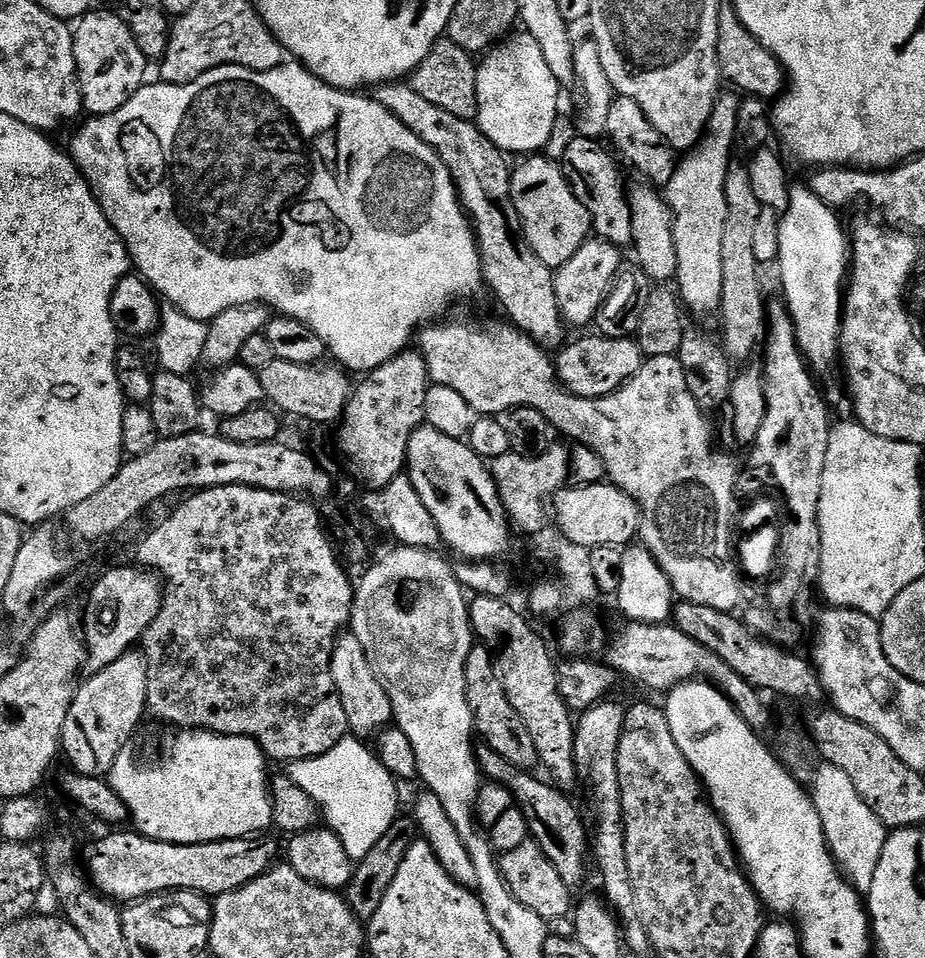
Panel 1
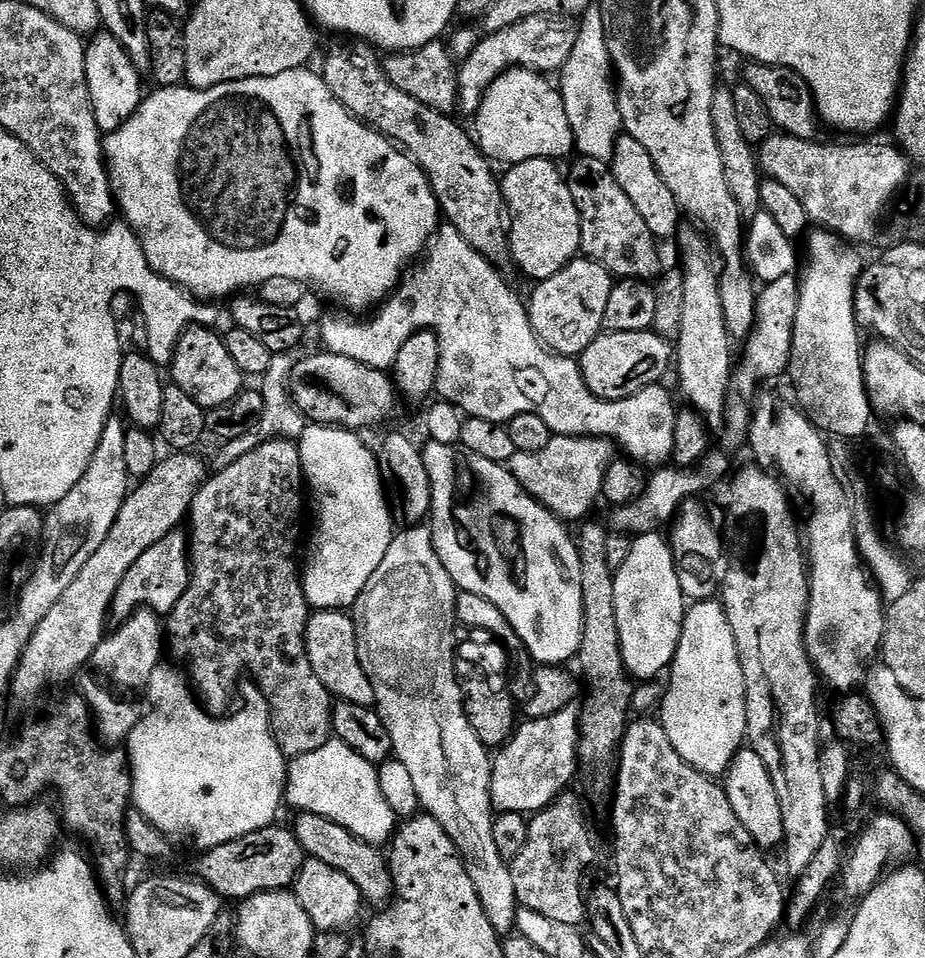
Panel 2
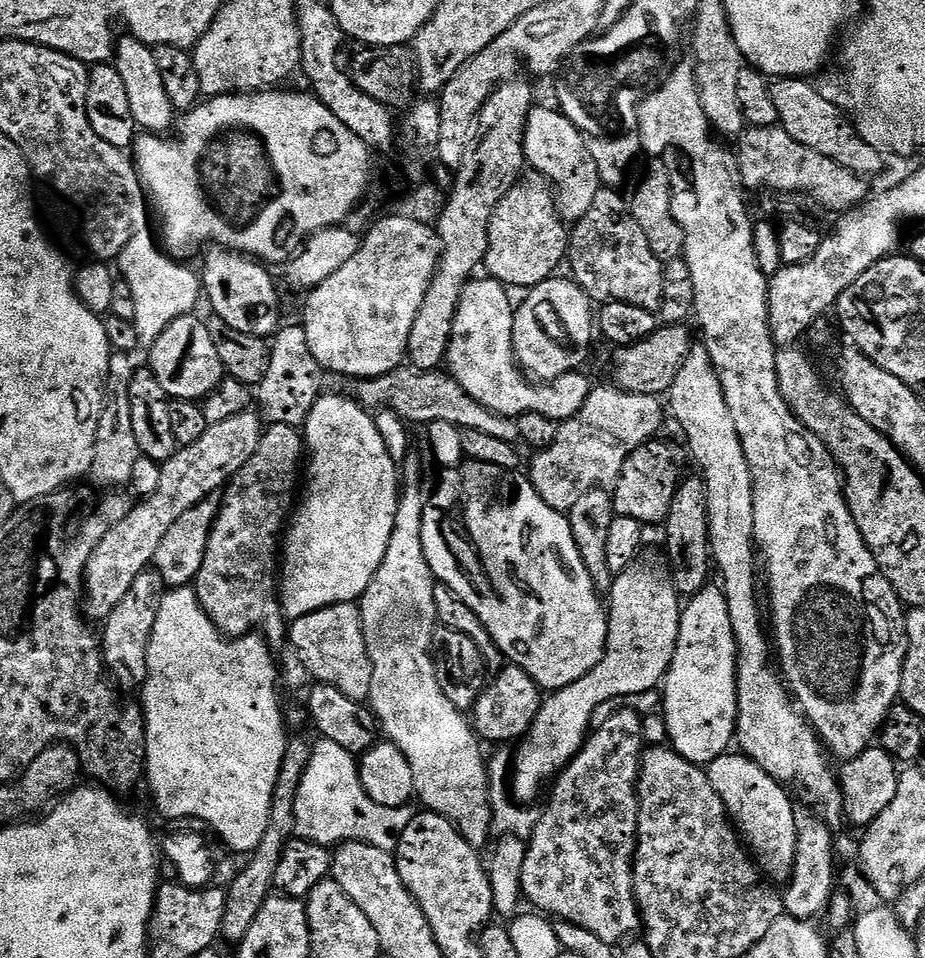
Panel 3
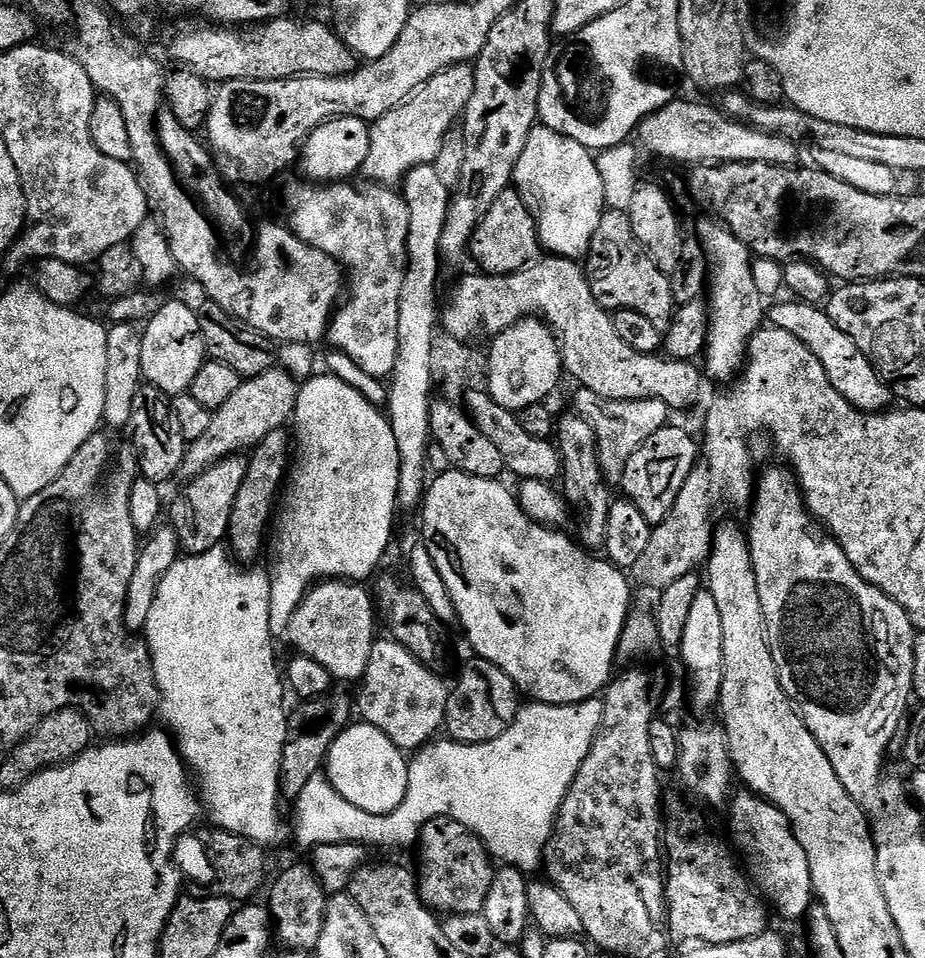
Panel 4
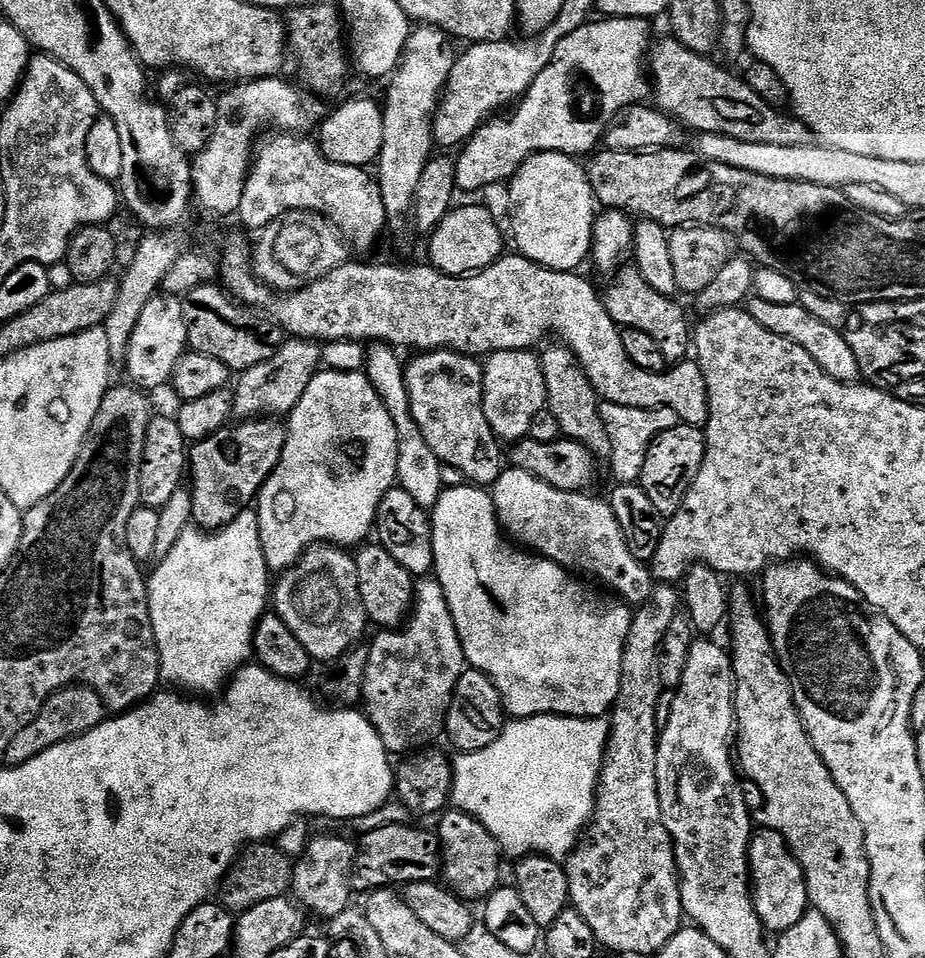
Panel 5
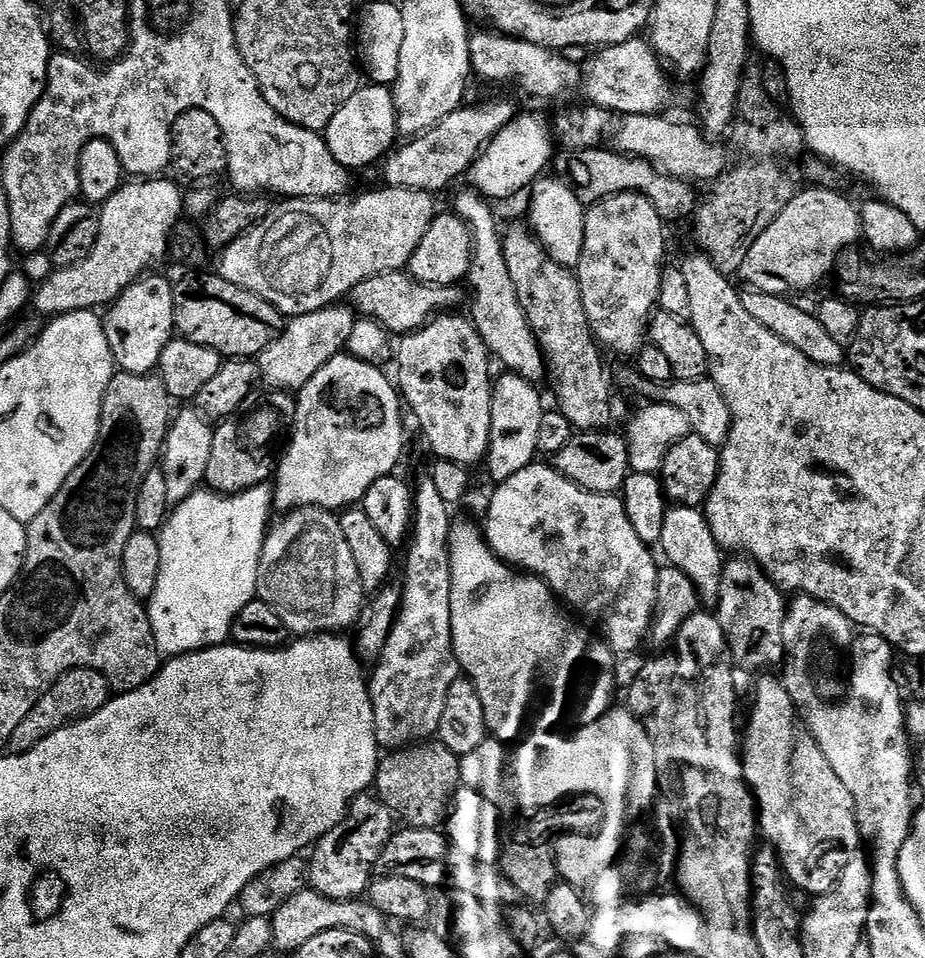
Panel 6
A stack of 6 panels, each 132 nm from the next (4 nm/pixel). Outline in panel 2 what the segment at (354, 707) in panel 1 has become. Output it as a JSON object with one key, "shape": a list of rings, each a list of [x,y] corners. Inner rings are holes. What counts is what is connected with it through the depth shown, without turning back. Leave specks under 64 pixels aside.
{"shape":[[[313,611],[308,617],[304,641],[310,666],[314,666],[314,674],[322,678],[322,686],[326,686],[329,694],[345,704],[357,704],[363,708],[372,708],[375,705],[374,686],[368,677],[367,667],[358,658],[356,627],[347,611]]]}

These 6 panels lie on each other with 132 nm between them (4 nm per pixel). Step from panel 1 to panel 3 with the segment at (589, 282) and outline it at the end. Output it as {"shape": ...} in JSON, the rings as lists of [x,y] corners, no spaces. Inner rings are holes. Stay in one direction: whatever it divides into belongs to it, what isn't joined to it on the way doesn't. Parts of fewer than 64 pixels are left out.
{"shape":[[[553,278],[543,280],[537,288],[527,289],[524,301],[519,301],[515,309],[512,345],[516,362],[524,369],[533,381],[551,382],[562,378],[568,372],[583,369],[588,360],[588,351],[592,348],[592,332],[594,336],[594,301],[576,285],[571,278]]]}

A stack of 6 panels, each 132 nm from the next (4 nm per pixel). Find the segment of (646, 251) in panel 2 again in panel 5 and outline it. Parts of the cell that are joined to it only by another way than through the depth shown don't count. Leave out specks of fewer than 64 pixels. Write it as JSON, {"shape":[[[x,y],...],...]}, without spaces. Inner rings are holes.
{"shape":[[[625,266],[611,277],[612,285],[608,289],[603,289],[602,299],[604,308],[610,314],[610,318],[621,329],[633,328],[642,330],[658,342],[658,350],[662,350],[665,361],[669,365],[678,364],[687,361],[690,356],[690,349],[694,344],[694,332],[688,328],[688,316],[684,313],[684,308],[670,296],[658,294],[646,278],[635,266]]]}

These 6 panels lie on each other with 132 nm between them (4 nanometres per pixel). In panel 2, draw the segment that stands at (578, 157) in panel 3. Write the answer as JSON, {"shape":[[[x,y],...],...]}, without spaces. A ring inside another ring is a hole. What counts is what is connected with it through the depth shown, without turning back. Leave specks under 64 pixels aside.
{"shape":[[[513,66],[507,71],[501,73],[501,75],[499,75],[499,77],[497,77],[497,79],[493,81],[491,86],[488,87],[483,96],[483,101],[479,104],[478,111],[474,114],[474,120],[476,120],[476,124],[474,126],[475,129],[473,128],[475,134],[474,139],[478,146],[482,149],[488,160],[495,163],[504,162],[504,165],[511,166],[517,164],[518,162],[533,160],[534,158],[538,157],[541,157],[544,160],[556,162],[559,161],[558,158],[564,158],[568,155],[568,157],[571,157],[573,155],[573,152],[575,151],[575,146],[572,128],[570,128],[568,117],[566,116],[566,112],[564,111],[564,104],[561,98],[561,94],[559,92],[559,89],[553,83],[551,85],[547,80],[549,79],[541,73],[530,71],[528,68]]]}

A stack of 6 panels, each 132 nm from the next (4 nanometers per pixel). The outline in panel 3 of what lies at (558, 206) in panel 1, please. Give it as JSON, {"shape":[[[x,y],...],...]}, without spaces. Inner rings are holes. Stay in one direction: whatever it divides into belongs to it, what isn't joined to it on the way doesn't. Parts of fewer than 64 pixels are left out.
{"shape":[[[533,170],[525,171],[514,182],[514,186],[498,202],[494,214],[490,218],[490,230],[488,231],[488,249],[484,255],[483,267],[488,268],[487,275],[507,286],[509,289],[537,288],[543,280],[553,279],[557,275],[556,267],[565,263],[568,254],[568,241],[570,239],[569,229],[566,221],[560,215],[556,207],[556,192],[553,184],[542,173]]]}

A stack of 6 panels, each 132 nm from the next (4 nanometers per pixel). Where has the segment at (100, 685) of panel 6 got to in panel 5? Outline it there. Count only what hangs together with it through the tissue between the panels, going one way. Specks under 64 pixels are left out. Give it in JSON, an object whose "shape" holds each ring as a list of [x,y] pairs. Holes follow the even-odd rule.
{"shape":[[[83,686],[63,688],[61,692],[55,692],[47,700],[40,713],[34,718],[34,722],[30,722],[30,726],[26,726],[26,730],[20,731],[15,736],[14,742],[10,742],[3,763],[8,766],[15,766],[30,762],[30,758],[50,750],[50,746],[58,746],[62,742],[94,730],[105,718],[104,703],[93,688]]]}

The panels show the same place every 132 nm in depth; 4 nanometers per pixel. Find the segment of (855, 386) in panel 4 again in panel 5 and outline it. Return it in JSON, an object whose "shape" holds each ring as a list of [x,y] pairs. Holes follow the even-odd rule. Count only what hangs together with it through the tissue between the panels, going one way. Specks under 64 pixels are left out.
{"shape":[[[753,295],[747,301],[746,311],[754,318],[754,322],[758,322],[758,326],[782,338],[790,338],[790,342],[802,346],[802,350],[806,350],[806,354],[810,354],[810,358],[814,358],[816,365],[826,374],[830,374],[830,378],[843,384],[855,384],[861,379],[858,358],[854,358],[854,350],[850,350],[843,331],[834,326],[826,326],[826,322],[814,318],[814,314],[810,314],[810,310],[806,310],[799,302],[792,305],[774,305]]]}

